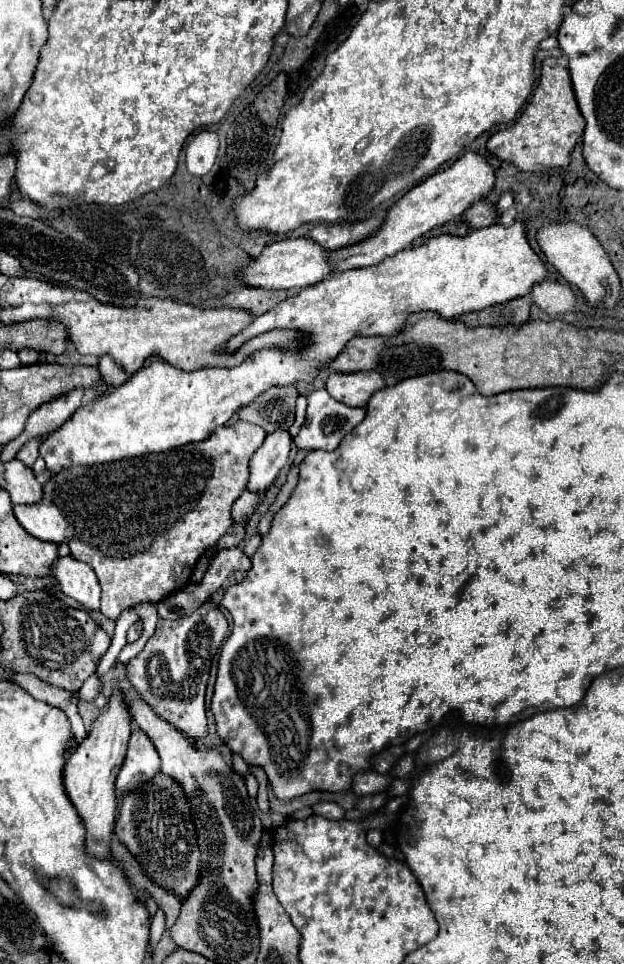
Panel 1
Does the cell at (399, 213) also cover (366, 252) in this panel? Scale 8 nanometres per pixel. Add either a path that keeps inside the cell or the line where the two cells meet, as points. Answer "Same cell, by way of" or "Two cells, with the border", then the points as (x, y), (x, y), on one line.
Same cell, by way of (394, 234), (378, 239)

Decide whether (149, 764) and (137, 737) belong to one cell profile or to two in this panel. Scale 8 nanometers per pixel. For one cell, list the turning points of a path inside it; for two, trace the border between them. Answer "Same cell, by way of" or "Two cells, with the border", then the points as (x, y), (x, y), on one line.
Same cell, by way of (141, 750)

